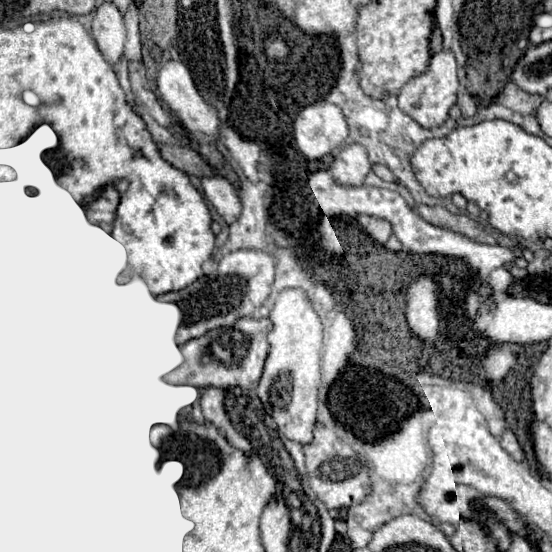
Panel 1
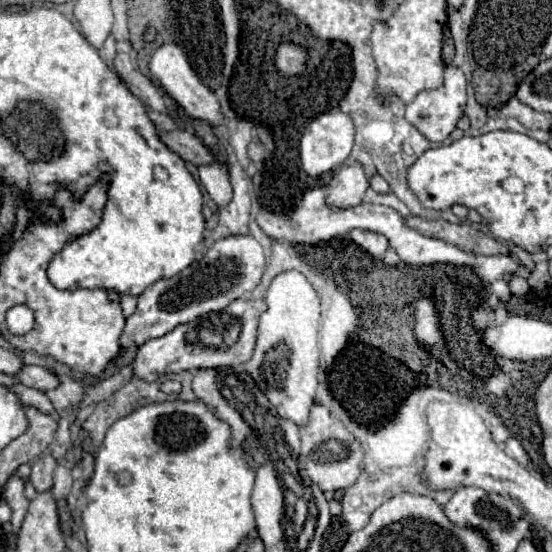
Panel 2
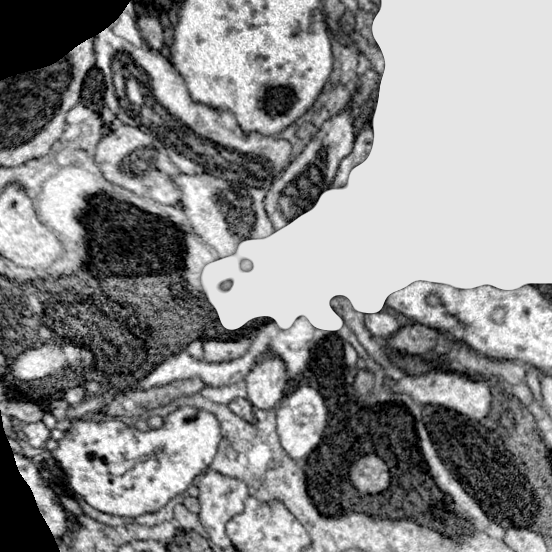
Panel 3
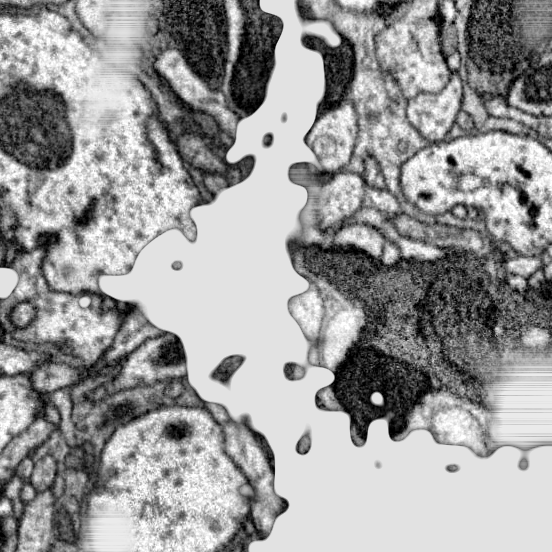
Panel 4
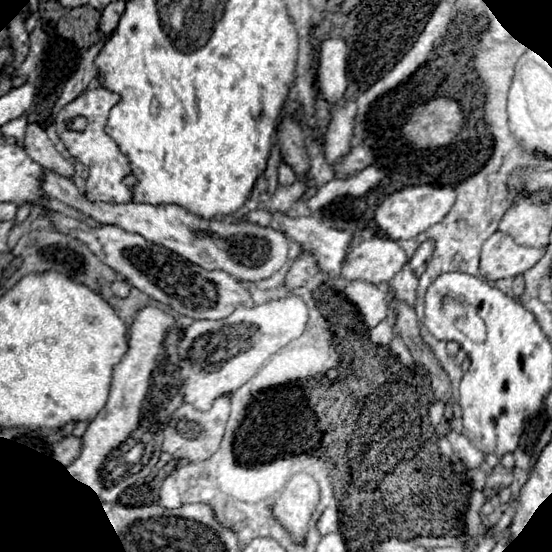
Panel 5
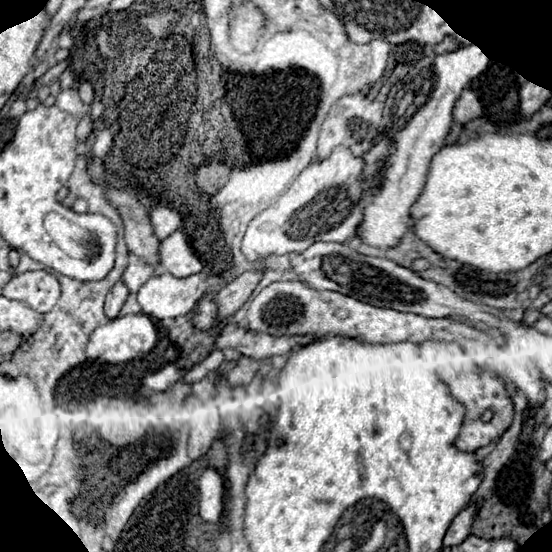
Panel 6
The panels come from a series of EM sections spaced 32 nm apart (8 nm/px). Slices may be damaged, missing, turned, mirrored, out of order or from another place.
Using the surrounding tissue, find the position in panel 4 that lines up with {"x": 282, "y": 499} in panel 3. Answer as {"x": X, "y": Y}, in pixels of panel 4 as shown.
{"x": 378, "y": 81}

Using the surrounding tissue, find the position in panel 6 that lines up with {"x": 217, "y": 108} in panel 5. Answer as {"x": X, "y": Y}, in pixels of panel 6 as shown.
{"x": 335, "y": 446}

